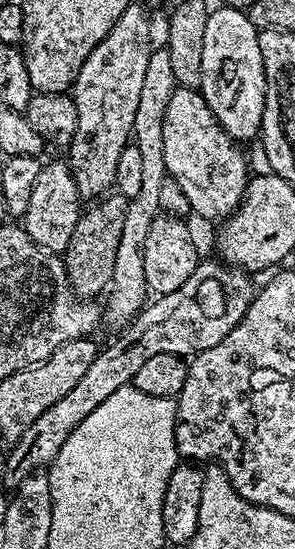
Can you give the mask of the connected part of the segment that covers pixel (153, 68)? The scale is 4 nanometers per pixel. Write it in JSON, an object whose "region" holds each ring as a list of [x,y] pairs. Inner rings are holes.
{"region":[[[166,48],[152,49],[131,129],[133,144],[142,155],[142,187],[138,190],[137,196],[127,199],[128,208],[122,224],[121,242],[117,247],[113,278],[106,295],[106,325],[108,322],[111,326],[119,326],[118,328],[126,327],[143,309],[149,298],[145,284],[145,240],[149,236],[149,227],[153,225],[153,220],[161,213],[157,196],[161,189],[161,180],[168,177],[165,168],[165,111],[169,108],[169,99],[176,89],[177,83],[169,61],[169,52]]]}

